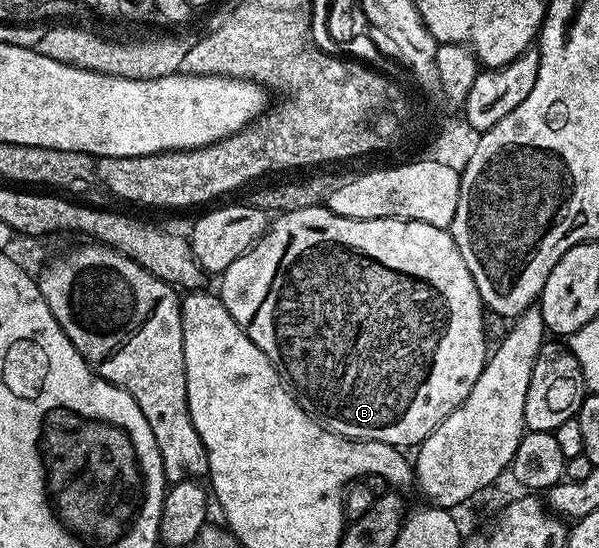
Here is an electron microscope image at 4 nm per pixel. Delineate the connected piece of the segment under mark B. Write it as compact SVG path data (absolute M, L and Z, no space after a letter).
M323 205L281 213L268 224L267 232L254 247L229 263L220 281L223 282L217 288L219 300L247 332L248 339L275 364L276 371L299 406L321 428L351 441L418 446L467 398L469 391L473 391L473 383L477 383L477 375L481 375L489 356L489 342L482 327L485 306L477 291L477 283L473 283L473 275L469 275L469 267L465 267L465 259L461 259L461 251L457 251L457 243L450 232L424 221L402 221L400 217L349 219L338 217L331 208Z

